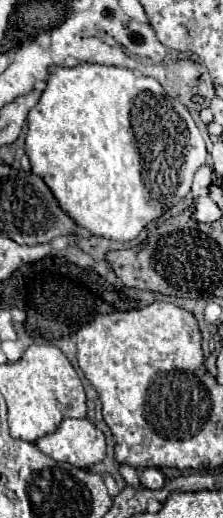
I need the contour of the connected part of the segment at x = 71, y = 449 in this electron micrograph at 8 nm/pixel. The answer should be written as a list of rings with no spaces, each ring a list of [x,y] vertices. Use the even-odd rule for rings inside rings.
[[[67,418],[57,432],[43,436],[35,444],[47,456],[79,468],[89,468],[105,458],[105,434],[87,418]]]

